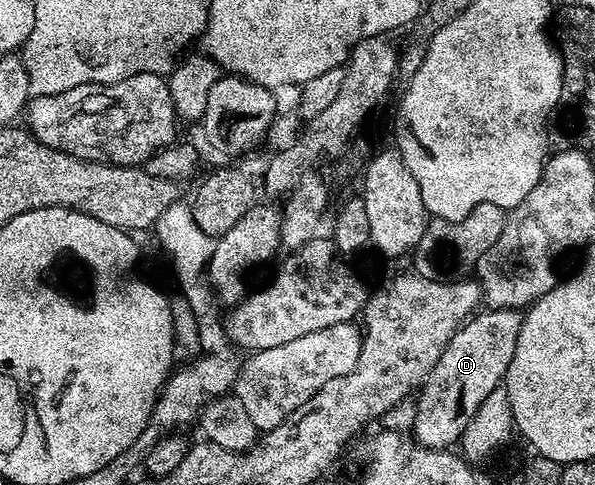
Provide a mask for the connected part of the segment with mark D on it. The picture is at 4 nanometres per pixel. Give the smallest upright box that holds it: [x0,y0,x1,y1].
[410,307,522,449]

